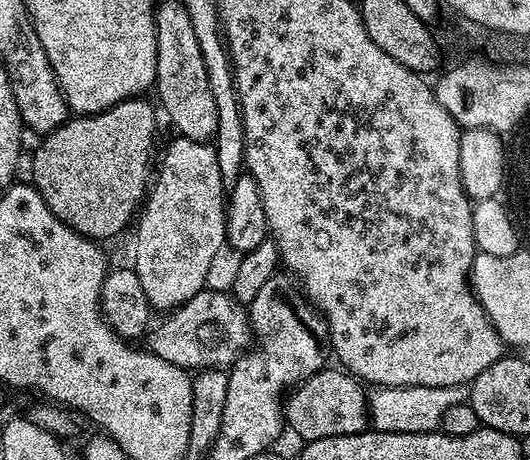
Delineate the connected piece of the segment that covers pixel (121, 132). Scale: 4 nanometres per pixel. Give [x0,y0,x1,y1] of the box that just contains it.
[31,97,155,240]

